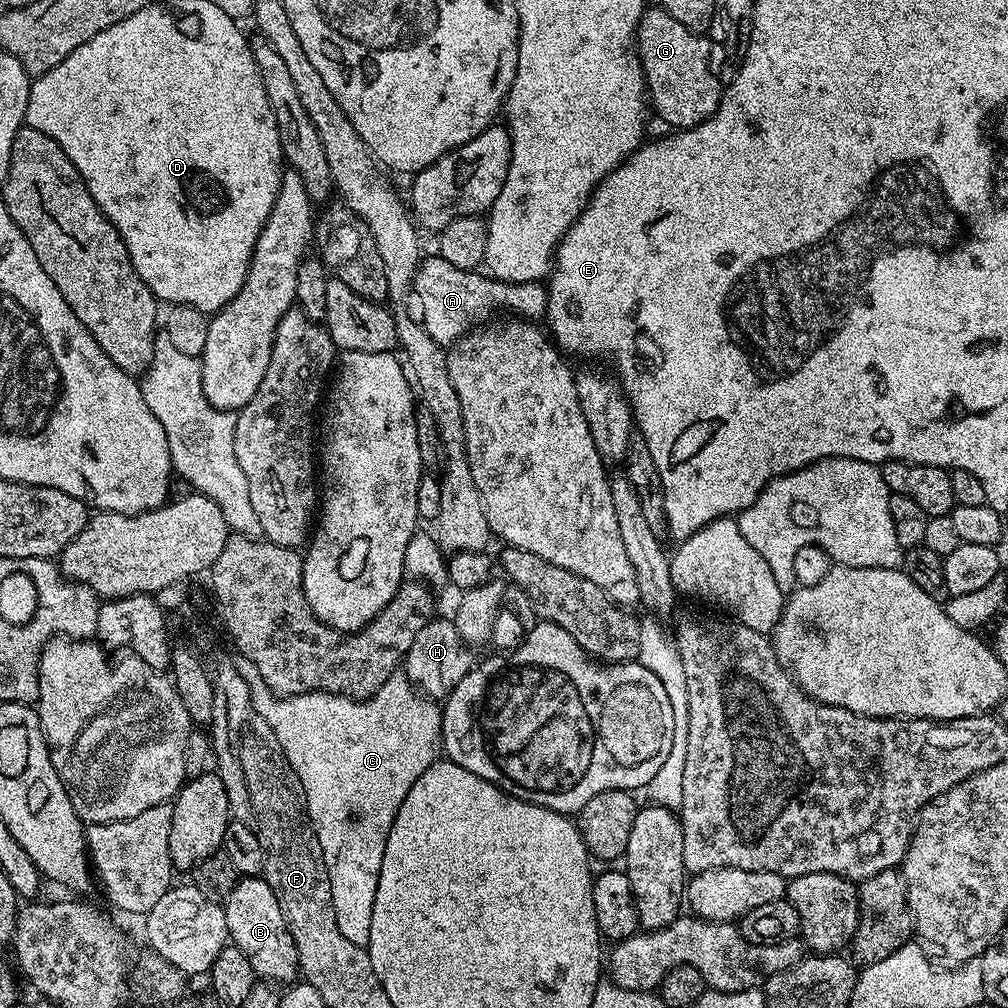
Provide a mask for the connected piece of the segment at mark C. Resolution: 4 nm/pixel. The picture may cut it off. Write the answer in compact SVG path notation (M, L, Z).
M235 657L234 663L242 682L250 686L252 701L262 718L274 730L282 750L300 779L304 800L308 804L308 820L322 846L338 930L354 946L367 948L370 942L370 914L374 914L374 894L378 890L378 874L382 870L382 854L390 826L402 806L402 798L426 774L426 770L442 752L442 708L437 701L417 692L403 671L396 671L382 685L377 695L367 700L351 700L334 692L307 692L301 696L277 696L262 682L258 666L250 658Z

